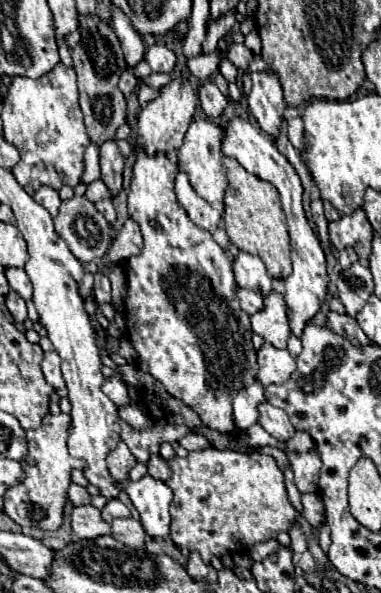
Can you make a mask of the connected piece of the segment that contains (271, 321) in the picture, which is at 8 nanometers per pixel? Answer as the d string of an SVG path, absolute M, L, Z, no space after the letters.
M272 291L264 297L264 307L250 315L252 331L262 335L266 343L274 345L276 349L286 349L286 341L290 337L288 317L286 317L286 301L280 293Z

